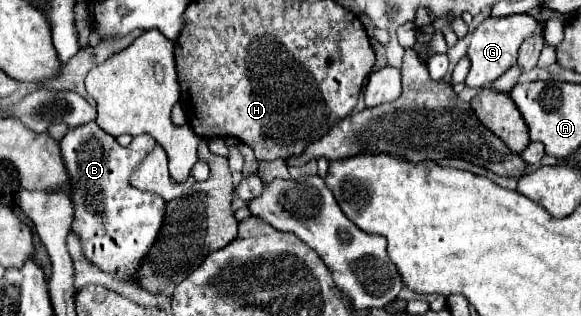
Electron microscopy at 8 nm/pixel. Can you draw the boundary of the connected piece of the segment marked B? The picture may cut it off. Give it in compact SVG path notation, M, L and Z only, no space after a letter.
M96 123L74 127L60 141L64 167L70 177L70 199L74 205L72 231L80 237L82 253L102 271L118 275L122 281L138 289L136 273L158 239L166 201L156 193L132 187L130 177L154 147L156 139L150 135L138 135L128 147L120 147L118 141Z

